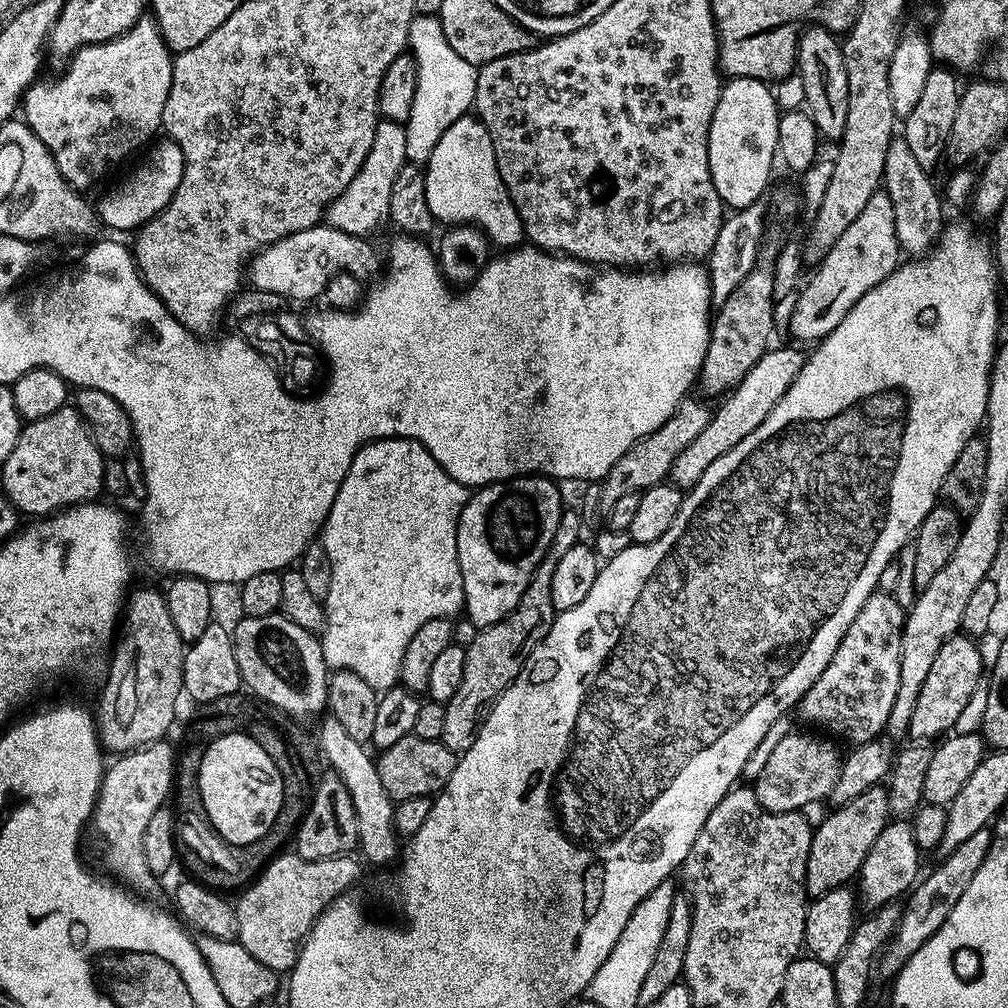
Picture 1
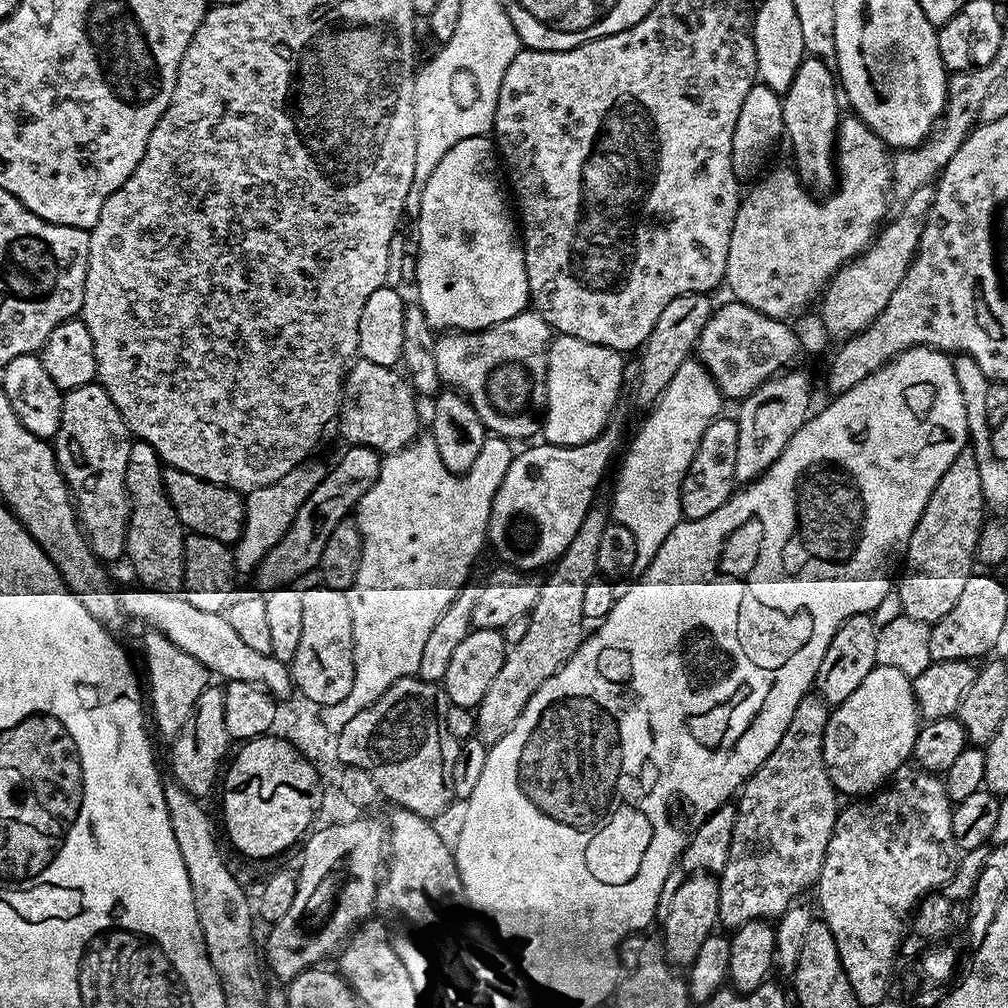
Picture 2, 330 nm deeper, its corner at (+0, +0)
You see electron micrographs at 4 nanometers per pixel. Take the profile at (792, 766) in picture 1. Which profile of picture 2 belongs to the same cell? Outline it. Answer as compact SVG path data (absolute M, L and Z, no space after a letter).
M876 667L866 678L866 686L846 706L835 709L824 726L824 761L841 797L871 798L887 788L909 759L917 731L909 681L897 669Z

